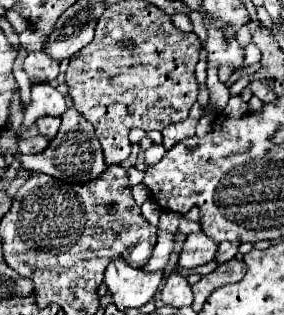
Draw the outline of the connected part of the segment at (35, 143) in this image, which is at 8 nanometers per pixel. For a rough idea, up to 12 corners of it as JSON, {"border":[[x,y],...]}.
{"border":[[18,136],[18,150],[24,154],[42,152],[44,136],[30,140]]}

